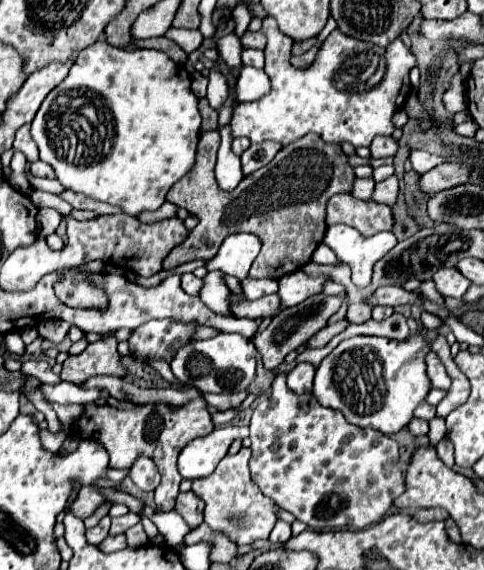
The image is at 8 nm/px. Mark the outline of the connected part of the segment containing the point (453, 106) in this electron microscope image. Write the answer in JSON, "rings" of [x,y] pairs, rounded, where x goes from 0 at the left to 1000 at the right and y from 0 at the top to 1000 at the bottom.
{"rings":[[[942,130],[934,137],[934,151],[917,165],[917,186],[930,200],[963,193],[963,168],[959,168],[959,137]]]}

